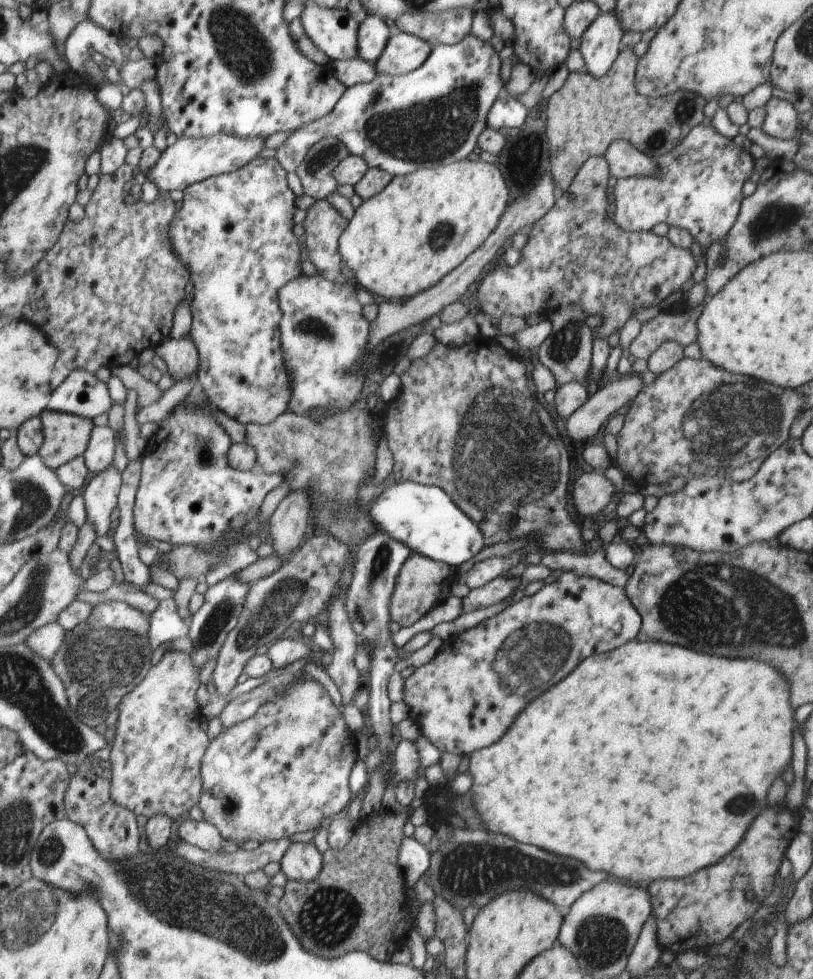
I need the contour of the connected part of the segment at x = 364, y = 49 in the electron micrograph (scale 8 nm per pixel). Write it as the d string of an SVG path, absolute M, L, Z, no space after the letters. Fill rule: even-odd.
M368 15L357 32L357 56L373 63L380 56L390 38L390 30L384 20Z

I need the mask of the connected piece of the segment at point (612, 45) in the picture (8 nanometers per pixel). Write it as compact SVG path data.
M600 12L584 31L579 51L586 61L585 70L594 78L608 72L622 48L622 36L623 28L614 13Z

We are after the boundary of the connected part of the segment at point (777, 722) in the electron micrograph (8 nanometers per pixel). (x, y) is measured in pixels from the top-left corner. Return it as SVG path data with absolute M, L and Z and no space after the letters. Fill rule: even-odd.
M628 641L607 653L585 658L564 682L536 697L508 734L490 746L471 753L469 771L473 776L473 803L481 816L482 826L490 832L506 834L518 842L536 844L548 852L578 858L590 870L604 870L628 882L652 882L658 878L684 878L708 868L731 853L744 838L752 821L768 808L766 796L770 784L791 766L794 711L791 705L789 680L766 661L720 658L688 650L666 642Z

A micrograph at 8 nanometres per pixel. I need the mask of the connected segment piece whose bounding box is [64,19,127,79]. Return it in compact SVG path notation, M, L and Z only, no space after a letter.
M90 19L79 22L65 41L64 52L71 70L86 79L84 62L90 58L99 60L104 57L112 60L112 64L120 72L127 58L122 53L119 39L119 36Z

